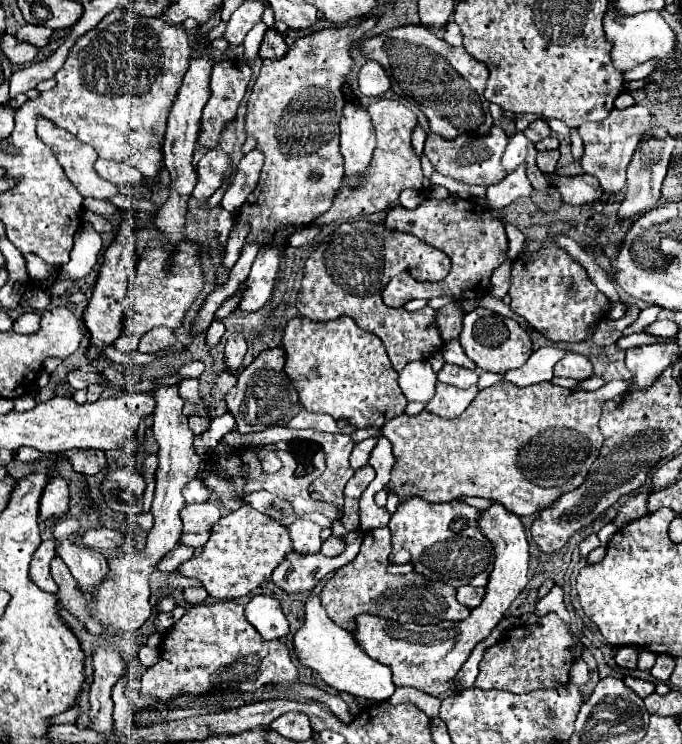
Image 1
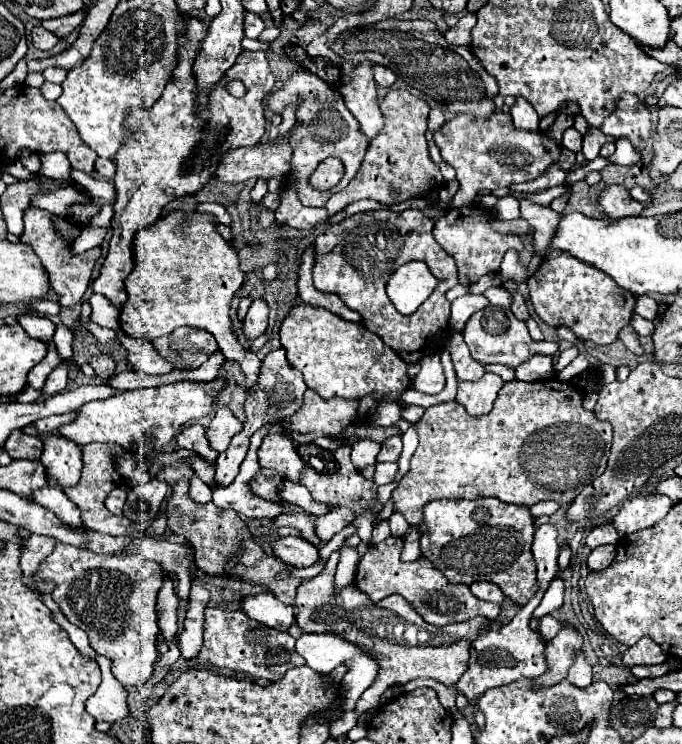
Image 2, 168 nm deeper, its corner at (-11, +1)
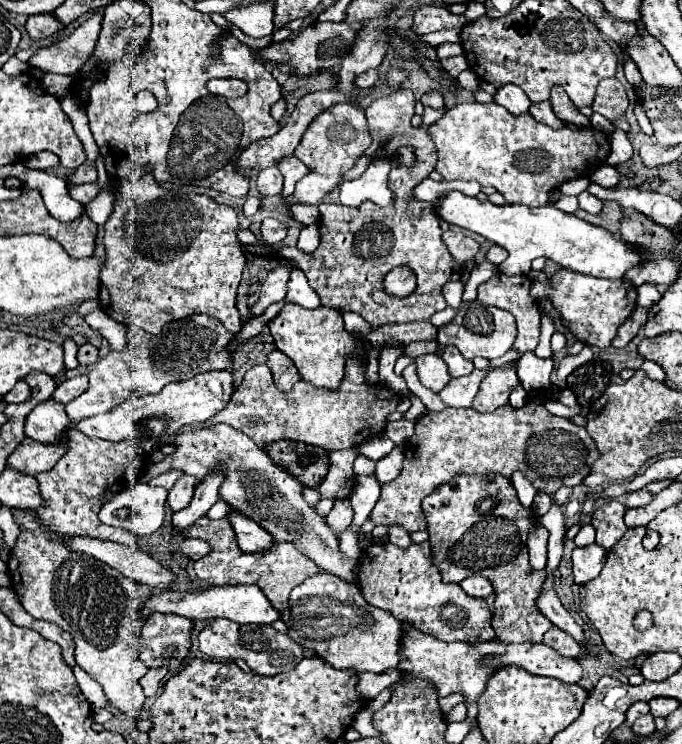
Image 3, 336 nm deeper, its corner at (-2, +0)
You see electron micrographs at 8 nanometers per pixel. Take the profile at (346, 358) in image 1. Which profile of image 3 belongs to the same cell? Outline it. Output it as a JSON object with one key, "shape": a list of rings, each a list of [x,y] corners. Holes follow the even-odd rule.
{"shape":[[[285,304],[283,310],[267,324],[271,330],[271,336],[275,340],[275,348],[289,356],[301,376],[301,380],[325,388],[325,390],[337,390],[341,386],[341,380],[345,378],[345,364],[347,358],[361,360],[363,366],[367,366],[367,352],[363,340],[355,338],[343,328],[343,318],[333,308],[313,308],[307,310],[299,304]]]}

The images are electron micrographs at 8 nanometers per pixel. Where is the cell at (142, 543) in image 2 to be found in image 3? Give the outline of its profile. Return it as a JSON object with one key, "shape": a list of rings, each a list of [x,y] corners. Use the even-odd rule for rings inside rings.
{"shape":[[[189,538],[189,540],[183,540],[177,544],[177,552],[183,554],[185,558],[191,558],[191,560],[199,560],[201,556],[207,554],[207,550],[209,550],[209,546],[203,540],[191,540]]]}

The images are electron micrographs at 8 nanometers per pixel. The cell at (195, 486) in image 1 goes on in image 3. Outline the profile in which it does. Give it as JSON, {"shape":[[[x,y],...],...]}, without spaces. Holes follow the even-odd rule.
{"shape":[[[185,474],[181,480],[175,482],[175,486],[169,490],[169,498],[167,498],[169,508],[171,508],[173,512],[177,512],[177,510],[189,506],[189,502],[193,500],[195,484],[197,484],[197,478],[193,478],[193,476],[189,476],[189,474]]]}

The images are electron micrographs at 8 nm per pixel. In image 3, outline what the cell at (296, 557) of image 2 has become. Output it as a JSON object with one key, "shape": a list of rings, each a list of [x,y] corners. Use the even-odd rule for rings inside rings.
{"shape":[[[231,514],[229,522],[237,534],[237,544],[247,554],[263,554],[269,552],[273,546],[271,534],[263,530],[257,522],[251,522],[251,518],[243,514]]]}

